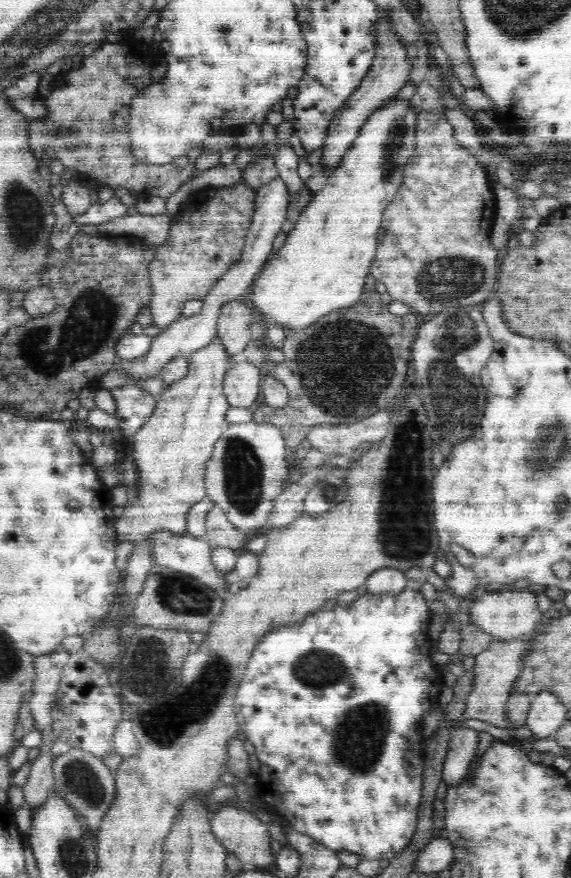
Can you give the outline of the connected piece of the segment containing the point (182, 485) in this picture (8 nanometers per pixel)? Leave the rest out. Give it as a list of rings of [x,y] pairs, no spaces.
[[[216,337],[204,348],[190,353],[187,356],[188,372],[186,376],[177,380],[168,390],[158,393],[156,406],[150,417],[142,424],[134,438],[134,460],[136,460],[137,475],[139,480],[139,492],[135,501],[125,507],[121,517],[115,522],[117,539],[126,542],[134,542],[146,539],[154,531],[166,530],[174,535],[182,535],[187,532],[187,512],[204,497],[207,489],[204,486],[204,468],[210,456],[216,440],[224,434],[228,428],[225,416],[228,401],[223,392],[224,374],[233,364],[234,358],[230,358],[224,343]]]

